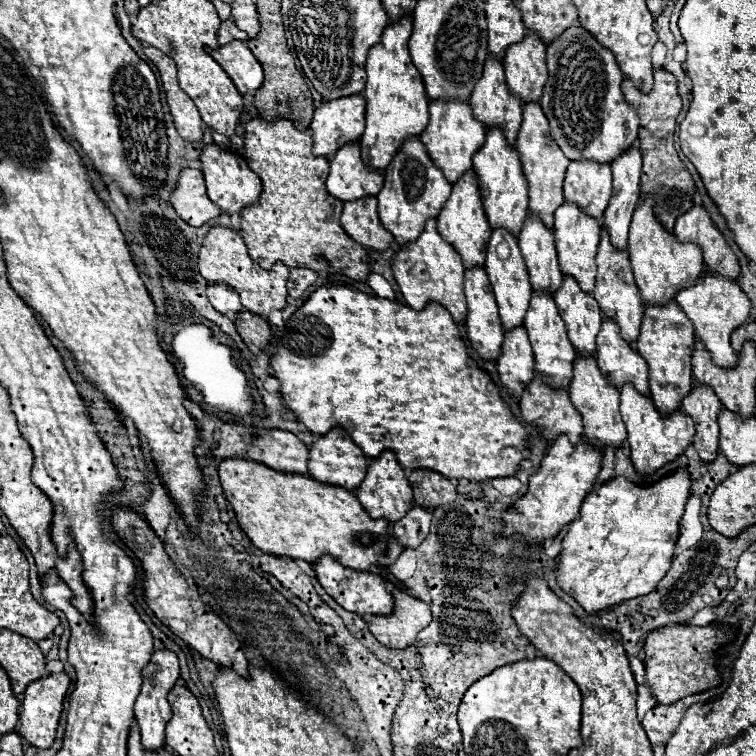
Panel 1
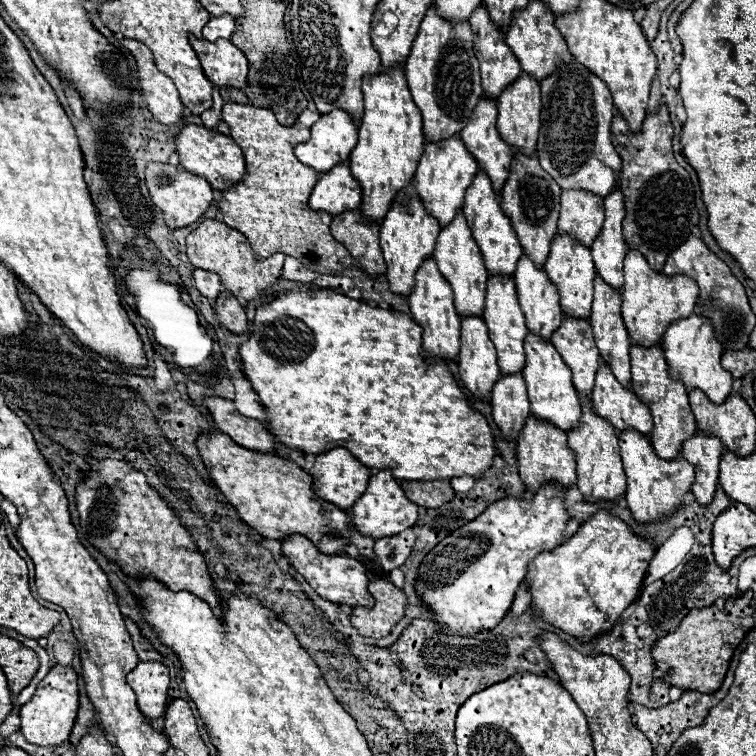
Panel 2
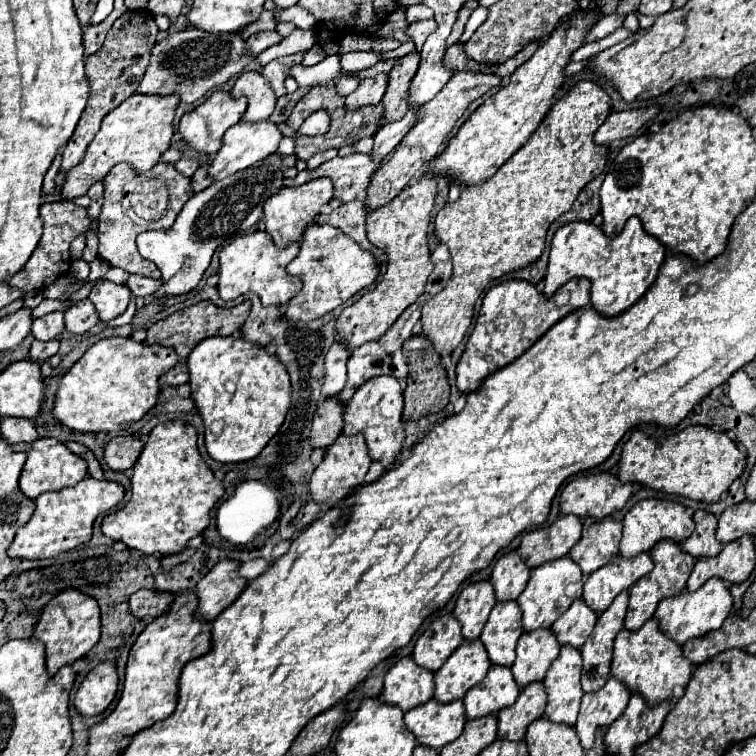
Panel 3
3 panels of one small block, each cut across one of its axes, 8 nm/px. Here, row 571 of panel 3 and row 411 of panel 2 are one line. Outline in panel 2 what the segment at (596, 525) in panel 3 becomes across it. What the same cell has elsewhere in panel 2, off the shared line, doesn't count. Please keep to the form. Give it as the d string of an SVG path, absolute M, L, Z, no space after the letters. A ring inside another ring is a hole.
M590 396L582 404L582 418L576 428L568 432L568 444L576 452L576 464L578 464L578 482L576 486L584 494L584 500L596 502L596 500L618 500L626 490L626 474L622 468L620 448L618 448L618 432L614 426L600 418L594 408Z

